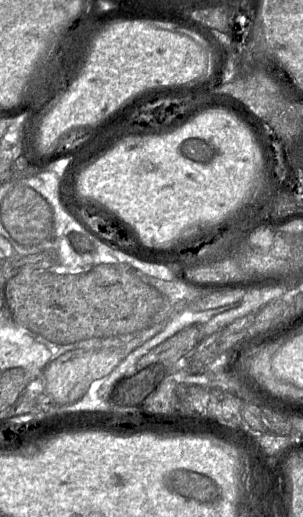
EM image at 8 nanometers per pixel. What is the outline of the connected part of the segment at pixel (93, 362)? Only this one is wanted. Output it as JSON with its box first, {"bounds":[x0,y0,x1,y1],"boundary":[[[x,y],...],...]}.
{"bounds":[43,349,122,404],"boundary":[[[74,349],[49,362],[43,373],[43,388],[58,404],[73,404],[79,401],[93,382],[107,376],[122,362],[122,353],[112,350]]]}

